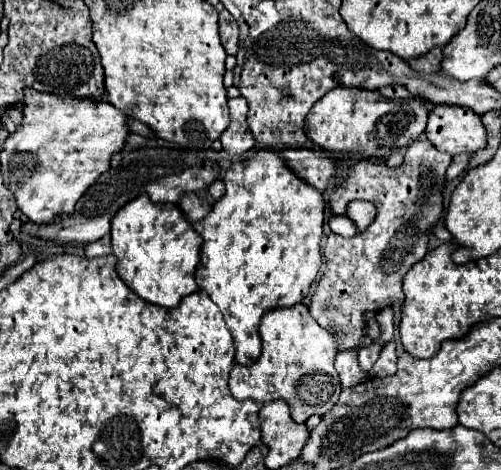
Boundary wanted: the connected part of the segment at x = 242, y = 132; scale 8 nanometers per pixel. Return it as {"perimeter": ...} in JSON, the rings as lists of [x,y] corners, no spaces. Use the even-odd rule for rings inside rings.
{"perimeter":[[[243,97],[229,99],[229,111],[231,111],[231,125],[221,135],[221,143],[229,155],[243,155],[245,151],[257,145],[247,125],[247,101]]]}

